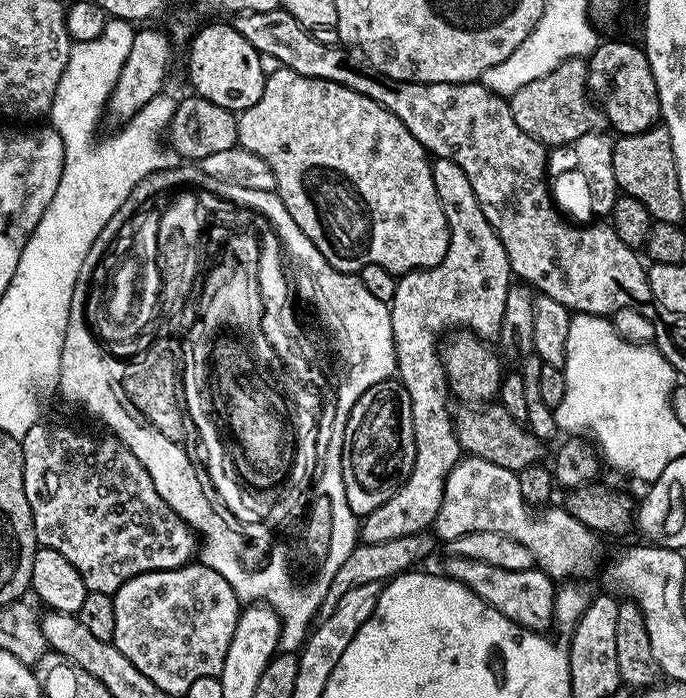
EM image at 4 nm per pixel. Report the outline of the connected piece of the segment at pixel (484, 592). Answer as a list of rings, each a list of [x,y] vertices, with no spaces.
[[[448,556],[445,559],[443,575],[451,580],[462,582],[478,598],[482,598],[494,610],[510,618],[515,624],[520,624],[532,632],[549,631],[554,624],[556,614],[556,589],[553,577],[547,572],[541,572],[533,566],[530,570],[502,570],[499,566],[490,566],[486,562],[478,562],[461,556]]]

